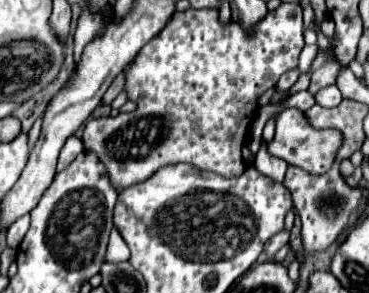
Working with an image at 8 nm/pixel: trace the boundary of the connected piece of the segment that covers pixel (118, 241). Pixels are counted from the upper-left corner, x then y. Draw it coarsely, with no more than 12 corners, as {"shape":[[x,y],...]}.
{"shape":[[113,227],[107,260],[123,262],[129,258],[125,240]]}

